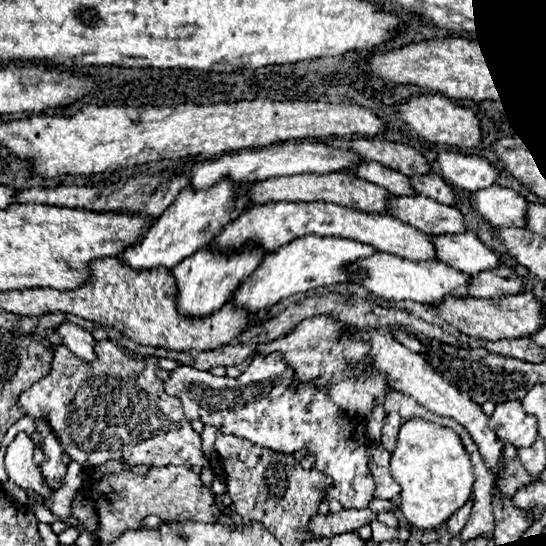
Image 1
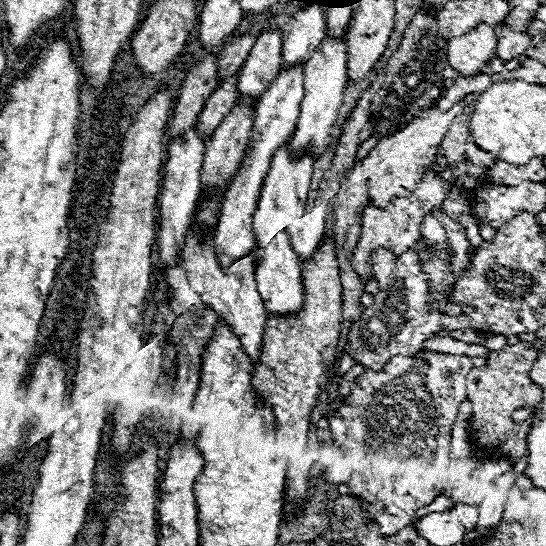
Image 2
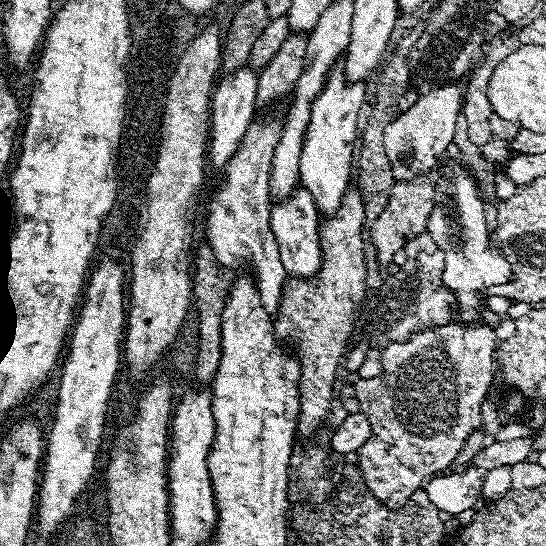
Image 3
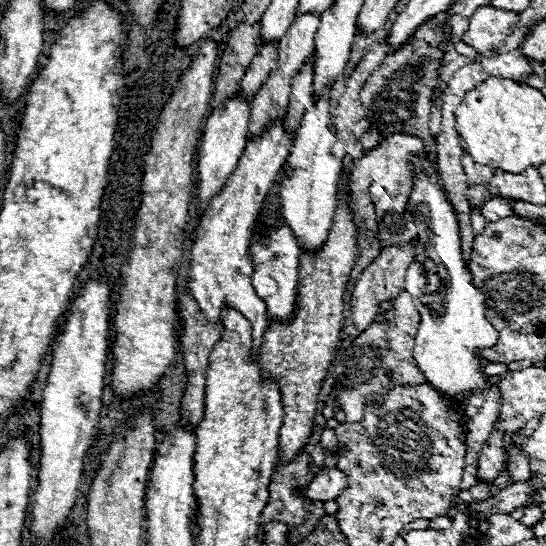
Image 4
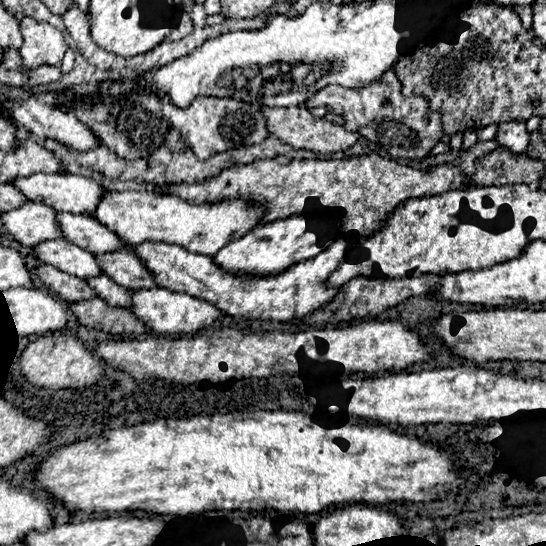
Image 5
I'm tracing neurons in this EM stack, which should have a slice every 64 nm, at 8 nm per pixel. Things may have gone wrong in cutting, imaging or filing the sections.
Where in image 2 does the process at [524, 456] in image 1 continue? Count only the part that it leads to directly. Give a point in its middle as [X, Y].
[510, 44]

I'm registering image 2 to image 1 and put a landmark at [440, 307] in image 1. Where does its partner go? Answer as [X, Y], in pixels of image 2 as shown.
[344, 94]

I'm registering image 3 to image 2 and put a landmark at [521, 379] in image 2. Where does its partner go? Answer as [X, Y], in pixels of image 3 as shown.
[545, 346]

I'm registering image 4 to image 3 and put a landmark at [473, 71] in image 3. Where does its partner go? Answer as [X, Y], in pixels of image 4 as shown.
[439, 106]

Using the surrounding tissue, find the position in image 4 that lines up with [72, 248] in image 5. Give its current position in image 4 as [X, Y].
[293, 7]

